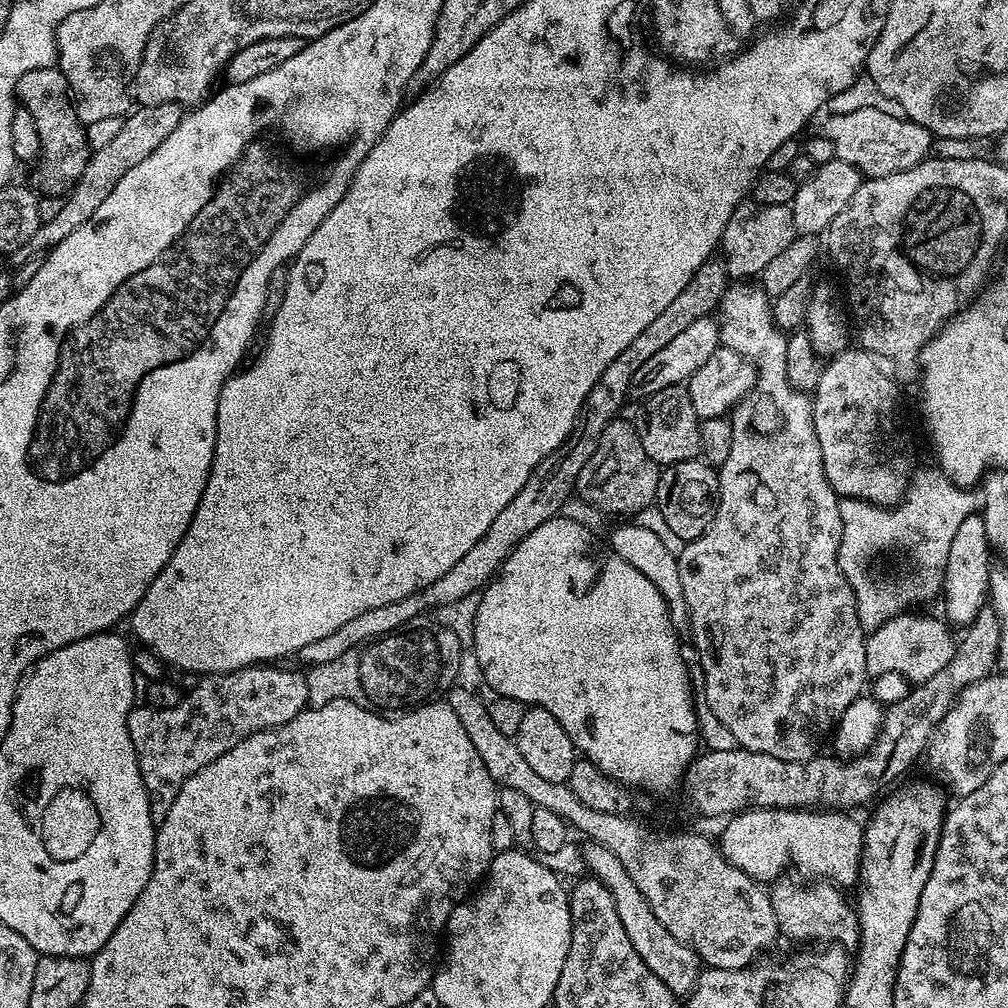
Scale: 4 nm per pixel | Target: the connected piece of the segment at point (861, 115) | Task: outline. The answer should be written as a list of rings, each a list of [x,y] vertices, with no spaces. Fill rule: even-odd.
[[[848,108],[843,111],[825,122],[822,135],[833,143],[835,159],[850,162],[865,177],[898,174],[929,159],[931,152],[928,151],[934,137],[926,126],[918,126],[918,122],[888,108]]]

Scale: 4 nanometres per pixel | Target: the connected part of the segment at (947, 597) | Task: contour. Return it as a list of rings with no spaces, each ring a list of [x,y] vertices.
[[[975,514],[966,518],[966,522],[958,527],[958,532],[950,545],[950,554],[942,564],[944,570],[944,612],[949,625],[962,624],[969,626],[978,616],[978,612],[989,599],[988,587],[990,574],[994,567],[994,553],[986,538],[984,517]]]

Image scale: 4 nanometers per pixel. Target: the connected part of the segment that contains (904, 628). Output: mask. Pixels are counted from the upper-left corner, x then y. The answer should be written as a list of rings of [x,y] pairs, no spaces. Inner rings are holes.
[[[915,612],[900,613],[873,629],[866,637],[866,666],[869,677],[898,674],[913,685],[931,681],[950,660],[957,647],[949,625],[943,619],[932,616],[918,616]]]

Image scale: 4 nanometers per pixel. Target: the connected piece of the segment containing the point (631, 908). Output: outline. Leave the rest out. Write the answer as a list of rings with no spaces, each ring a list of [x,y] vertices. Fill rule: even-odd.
[[[588,840],[582,851],[587,871],[610,890],[614,906],[618,910],[618,918],[626,929],[634,950],[638,950],[638,958],[642,958],[642,962],[646,962],[646,966],[650,966],[650,970],[654,970],[654,974],[658,974],[658,978],[662,978],[662,982],[670,986],[674,995],[687,997],[702,971],[702,962],[696,957],[694,949],[678,942],[678,938],[674,938],[674,934],[670,934],[670,930],[666,930],[666,926],[662,926],[662,922],[654,918],[650,902],[642,898],[642,890],[638,890],[638,886],[634,886],[634,878],[626,874],[626,866],[622,866],[622,862],[618,862],[618,858],[610,850],[606,850],[606,846]]]

